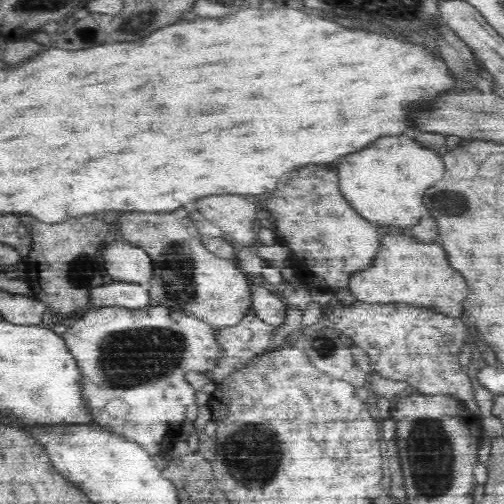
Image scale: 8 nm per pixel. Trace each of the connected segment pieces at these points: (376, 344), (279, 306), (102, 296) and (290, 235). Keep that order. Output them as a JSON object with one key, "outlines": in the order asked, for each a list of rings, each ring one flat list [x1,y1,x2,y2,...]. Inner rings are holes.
{"outlines":[[[334,302,324,310,321,324,324,328,333,330,341,335,349,343,355,343,366,351,370,357,370,366,373,372,384,378,402,380,406,382,408,389,420,391,420,393,432,395,446,393,456,395,466,402,467,409,472,413,479,413,476,399,474,398,474,386,468,376,468,372,460,366,458,350,462,346,462,340,466,338,466,326,460,318,446,318,434,310,424,307,404,306,404,304,369,305,356,302,352,305,344,305]],[[263,286,252,288,252,307,257,318,265,324,279,326,285,321,285,300]],[[118,280,92,289,91,302,95,307,120,306,125,309,145,309,152,305,153,300,148,284]],[[302,166,284,174,272,192,267,207,274,217,275,227,272,228,277,242,288,248,291,260,298,260,298,264,294,264,295,270,302,284,308,288,346,288,352,274,372,266,378,254,378,230,350,208,350,203,339,191,338,176,332,170,320,166]]]}

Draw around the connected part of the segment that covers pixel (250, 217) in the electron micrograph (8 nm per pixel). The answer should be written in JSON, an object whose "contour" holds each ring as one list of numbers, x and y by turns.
{"contour":[[212,194,198,198,194,208,230,234,237,247,258,243,256,208,247,195]]}

